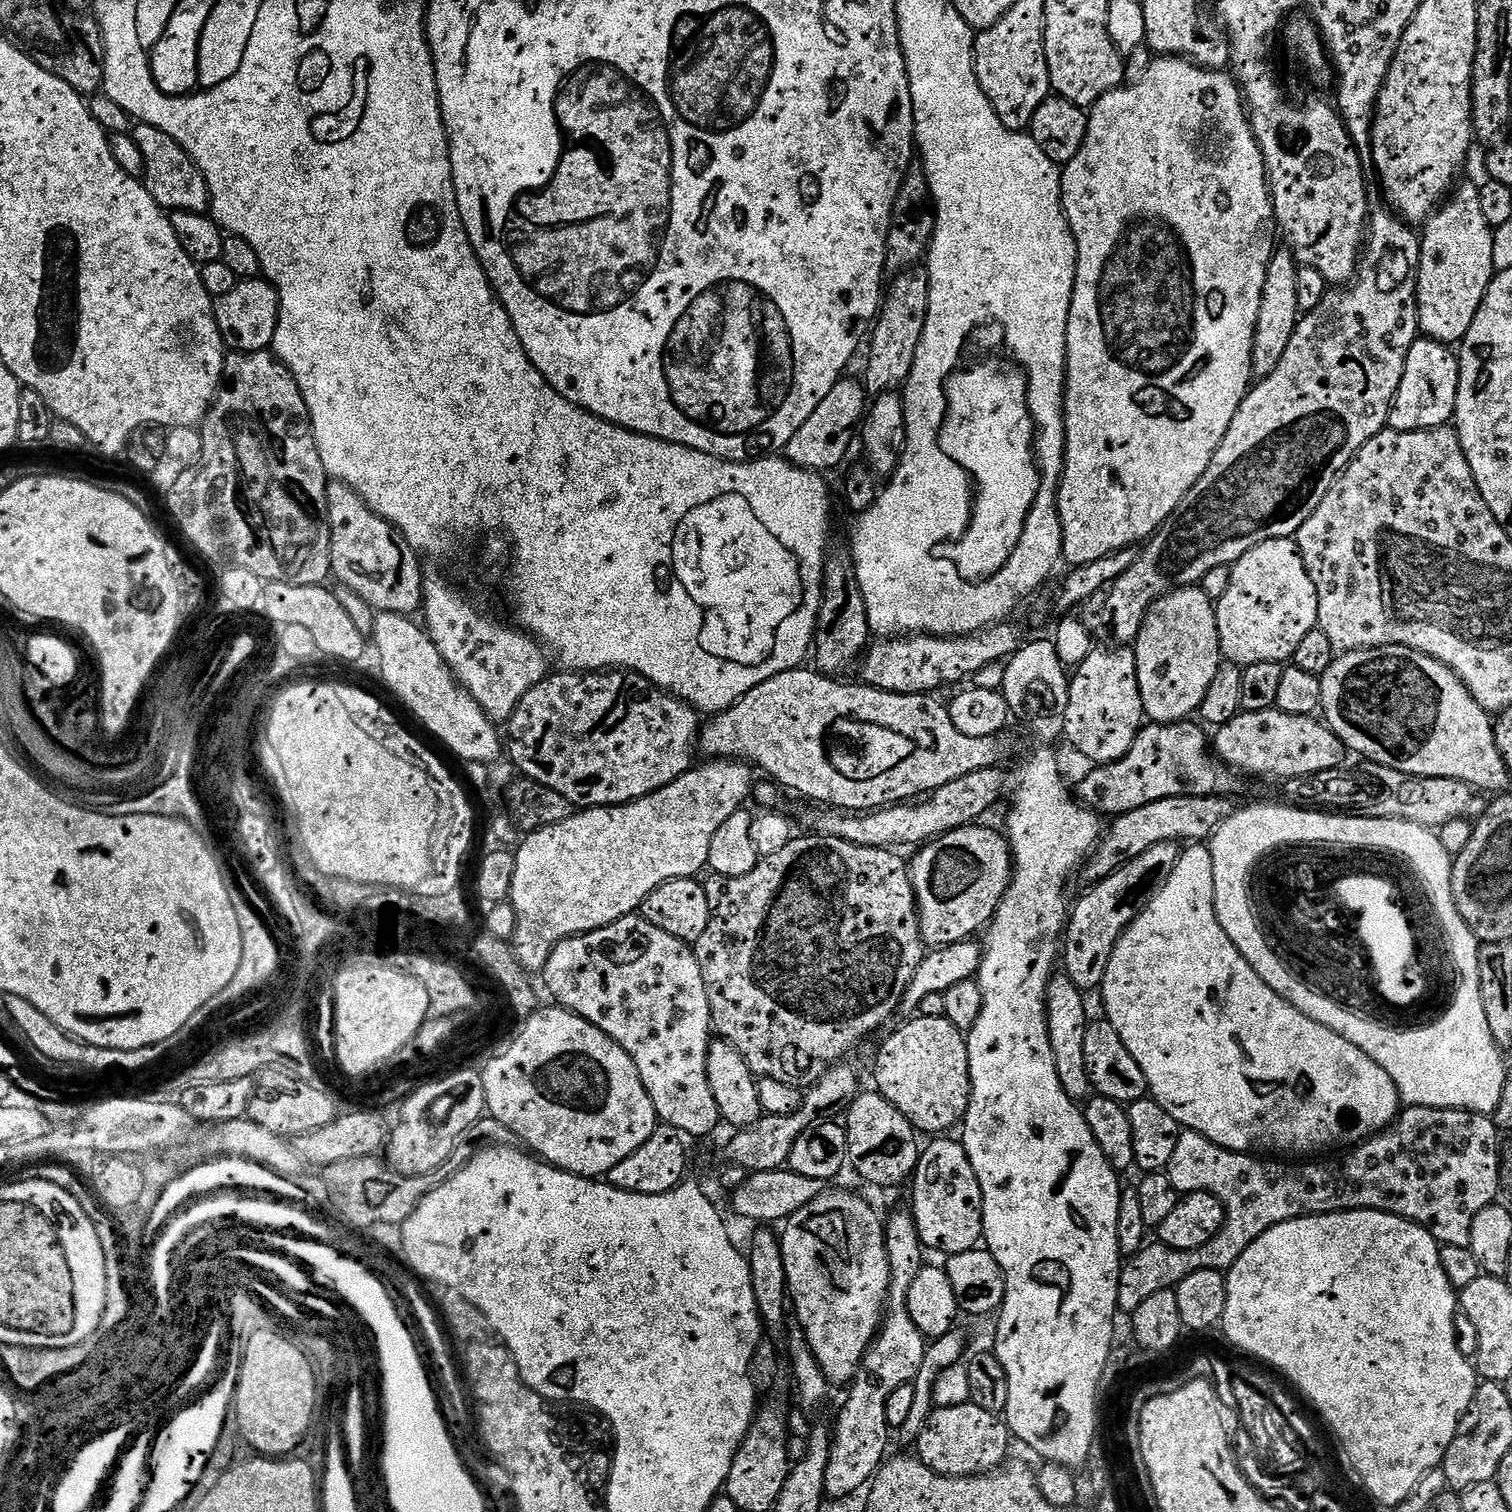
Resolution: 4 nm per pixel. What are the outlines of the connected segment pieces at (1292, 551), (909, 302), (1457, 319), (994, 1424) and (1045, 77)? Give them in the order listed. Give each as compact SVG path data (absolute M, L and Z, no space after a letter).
M1295 539L1262 542L1231 565L1231 569L1230 586L1226 586L1226 594L1222 594L1222 598L1214 604L1223 659L1241 666L1276 660L1291 661L1302 638L1317 627L1320 619L1320 599Z
M902 278L888 298L886 305L878 320L872 338L872 358L870 368L864 377L865 389L872 395L878 396L889 393L901 387L906 380L913 362L913 354L916 346L920 344L921 334L924 332L923 317L915 310L919 300L920 303L927 297L927 281L923 278Z
M1474 183L1462 184L1456 193L1453 191L1443 201L1444 209L1440 213L1437 211L1427 217L1423 225L1425 228L1422 229L1416 292L1420 316L1419 331L1425 337L1440 341L1445 346L1456 346L1463 341L1464 335L1470 330L1482 306L1488 285L1492 283L1494 275L1492 266L1494 230L1482 214L1480 188Z
M975 1402L952 1403L948 1407L937 1407L928 1417L924 1431L918 1437L920 1461L936 1473L945 1477L966 1476L987 1470L1005 1459L1009 1433L993 1413Z
M1016 4L1008 7L996 24L983 29L976 37L980 44L980 61L975 65L979 91L984 92L990 107L1009 130L1014 130L1014 112L1022 112L1020 116L1026 118L1028 110L1038 111L1053 91L1048 59L1041 44L1045 26L1040 4L1032 4L1032 8L1030 4Z

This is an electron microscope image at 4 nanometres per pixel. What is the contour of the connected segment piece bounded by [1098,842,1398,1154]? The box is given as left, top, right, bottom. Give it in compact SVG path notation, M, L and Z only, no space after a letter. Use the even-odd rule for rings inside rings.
M1200 842L1185 847L1166 879L1151 893L1151 896L1139 911L1136 919L1132 921L1131 927L1128 928L1122 940L1122 948L1132 955L1132 960L1124 960L1123 951L1113 952L1098 992L1099 995L1104 995L1105 1013L1103 1012L1103 1015L1108 1023L1114 1026L1114 1030L1118 1030L1126 1050L1134 1054L1134 1062L1142 1066L1147 1091L1171 1111L1177 1122L1185 1129L1200 1132L1206 1139L1219 1144L1221 1148L1229 1148L1232 1152L1244 1154L1251 1149L1248 1148L1251 1144L1256 1144L1259 1140L1264 1144L1273 1144L1274 1147L1281 1148L1284 1152L1292 1152L1295 1148L1314 1147L1316 1140L1327 1138L1328 1132L1332 1136L1364 1138L1369 1134L1376 1134L1387 1129L1397 1119L1398 1089L1390 1078L1390 1074L1386 1074L1386 1070L1382 1070L1382 1066L1374 1063L1361 1048L1346 1042L1342 1034L1334 1034L1334 1030L1322 1026L1314 1018L1302 1014L1302 1010L1286 1002L1286 998L1279 996L1276 989L1269 986L1254 970L1254 966L1246 962L1246 958L1240 953L1236 943L1224 933L1224 928L1220 924L1220 915L1216 912L1214 862L1211 847Z

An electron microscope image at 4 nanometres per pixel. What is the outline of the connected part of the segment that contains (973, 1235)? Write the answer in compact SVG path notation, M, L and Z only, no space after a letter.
M936 1138L932 1145L923 1149L919 1167L922 1169L917 1171L914 1176L916 1180L916 1189L912 1192L912 1205L910 1205L911 1211L914 1213L916 1218L916 1228L920 1232L920 1243L925 1249L933 1248L936 1252L944 1252L945 1257L957 1256L963 1252L968 1252L970 1249L977 1247L981 1243L984 1234L984 1207L982 1206L982 1190L980 1189L980 1183L978 1178L974 1174L974 1166L970 1166L970 1158L966 1154L963 1143L959 1139L956 1140L944 1140L948 1138Z

